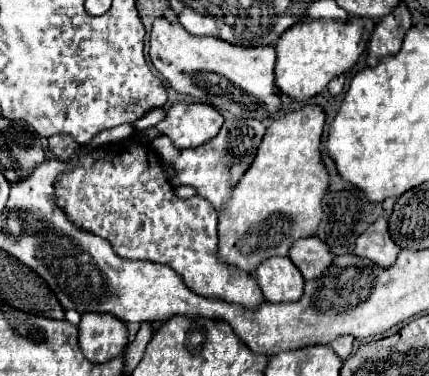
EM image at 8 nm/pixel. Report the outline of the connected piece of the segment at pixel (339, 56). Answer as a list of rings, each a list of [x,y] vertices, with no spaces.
[[[355,17],[349,19],[347,23],[331,21],[331,19],[311,19],[287,29],[275,43],[277,89],[295,101],[307,101],[319,95],[333,77],[347,73],[357,63],[361,55],[361,47],[359,47],[361,33],[363,33],[363,25]]]

